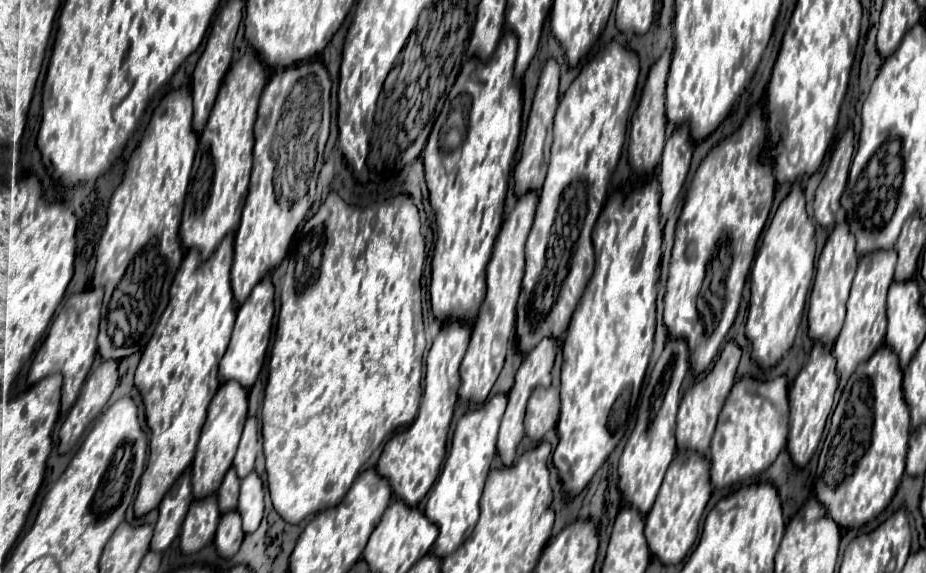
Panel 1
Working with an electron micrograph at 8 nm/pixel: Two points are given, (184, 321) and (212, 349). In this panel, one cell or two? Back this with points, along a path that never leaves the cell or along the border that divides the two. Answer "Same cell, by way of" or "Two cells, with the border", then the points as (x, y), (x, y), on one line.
Same cell, by way of (207, 336)

